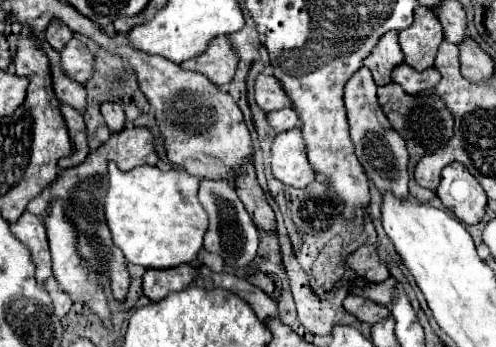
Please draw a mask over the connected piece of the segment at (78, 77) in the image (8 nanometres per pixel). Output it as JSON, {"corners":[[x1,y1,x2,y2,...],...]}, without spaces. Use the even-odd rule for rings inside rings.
{"corners":[[78,38,70,40,62,50,60,50,60,64,66,76,70,76,76,82,86,82,92,72,92,54,88,52,86,44,80,42]]}

